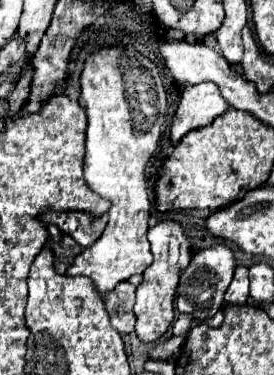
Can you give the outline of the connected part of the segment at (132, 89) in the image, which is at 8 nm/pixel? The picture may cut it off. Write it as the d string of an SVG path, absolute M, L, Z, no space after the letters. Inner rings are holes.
M104 46L94 50L84 64L80 76L80 100L86 104L86 184L112 202L108 224L102 236L76 256L66 274L90 276L100 294L112 290L118 282L132 274L142 274L152 264L150 242L146 238L150 218L150 190L146 168L152 162L160 140L162 122L168 110L168 92L162 68L148 56L126 56L120 46ZM108 54L114 56L108 60Z

